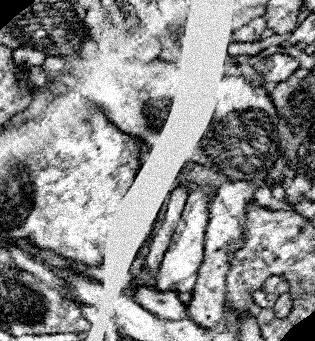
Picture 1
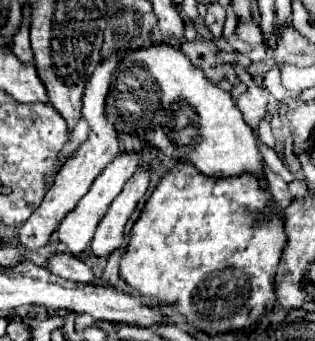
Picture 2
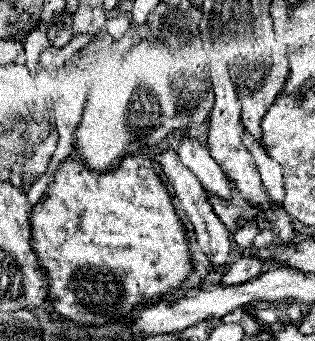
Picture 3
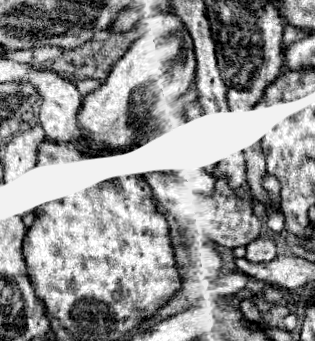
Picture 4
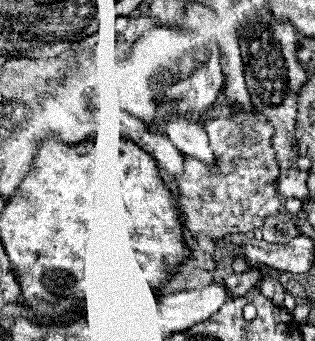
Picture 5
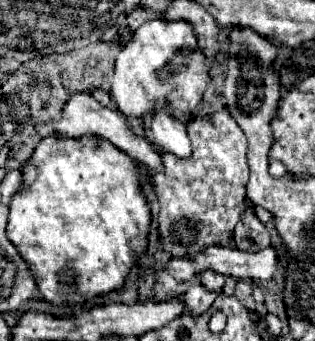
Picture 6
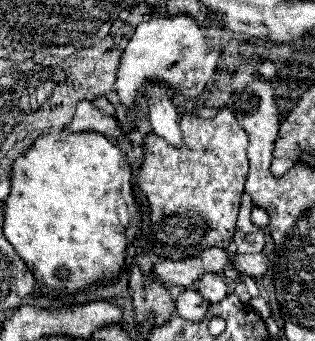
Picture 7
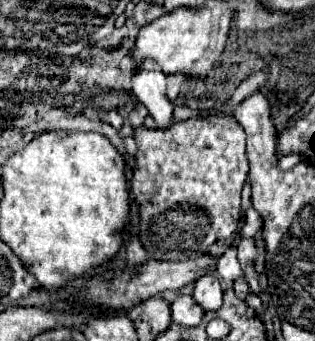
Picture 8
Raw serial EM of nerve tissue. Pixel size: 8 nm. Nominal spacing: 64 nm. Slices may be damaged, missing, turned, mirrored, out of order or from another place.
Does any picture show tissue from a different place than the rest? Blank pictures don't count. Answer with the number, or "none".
none

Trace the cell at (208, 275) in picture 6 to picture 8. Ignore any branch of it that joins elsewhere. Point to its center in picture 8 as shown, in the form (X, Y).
(208, 293)

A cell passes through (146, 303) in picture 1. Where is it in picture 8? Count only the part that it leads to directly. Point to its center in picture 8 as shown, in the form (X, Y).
(184, 313)

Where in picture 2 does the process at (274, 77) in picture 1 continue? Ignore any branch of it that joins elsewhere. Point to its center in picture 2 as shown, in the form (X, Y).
(168, 23)

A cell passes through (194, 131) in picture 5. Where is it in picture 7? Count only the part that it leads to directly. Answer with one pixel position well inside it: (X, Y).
(165, 121)

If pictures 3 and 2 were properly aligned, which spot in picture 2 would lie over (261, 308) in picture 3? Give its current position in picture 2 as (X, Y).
(61, 310)

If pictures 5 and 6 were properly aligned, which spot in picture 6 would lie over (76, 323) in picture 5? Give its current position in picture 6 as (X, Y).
(100, 322)

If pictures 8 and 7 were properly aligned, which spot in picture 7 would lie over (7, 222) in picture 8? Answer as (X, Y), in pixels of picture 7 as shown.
(7, 222)

